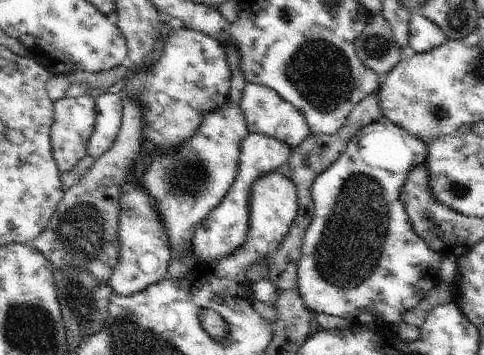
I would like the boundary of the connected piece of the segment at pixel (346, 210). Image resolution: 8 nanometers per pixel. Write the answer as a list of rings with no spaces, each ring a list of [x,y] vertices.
[[[376,119],[362,127],[340,157],[316,177],[312,184],[314,217],[303,238],[302,257],[298,261],[298,293],[308,311],[347,319],[355,326],[395,324],[438,285],[443,257],[418,237],[400,201],[406,177],[416,165],[422,165],[426,157],[428,147],[422,138],[410,135],[391,121]]]

